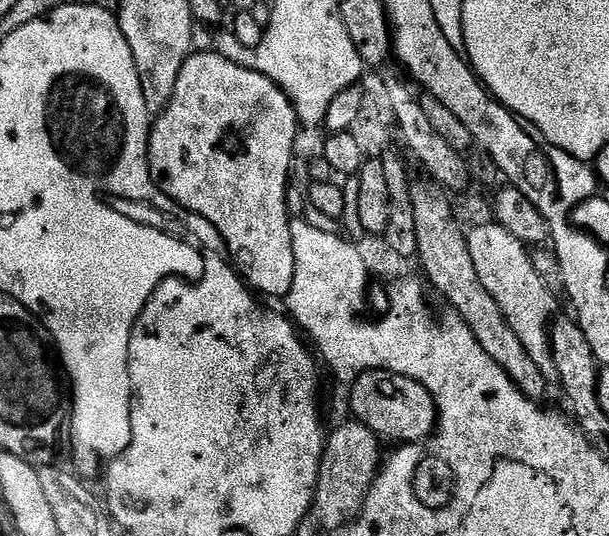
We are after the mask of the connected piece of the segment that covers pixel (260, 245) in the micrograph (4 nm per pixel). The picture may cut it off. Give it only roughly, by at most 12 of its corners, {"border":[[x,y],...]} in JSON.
{"border":[[191,52],[148,147],[255,294],[292,287],[282,88]]}

